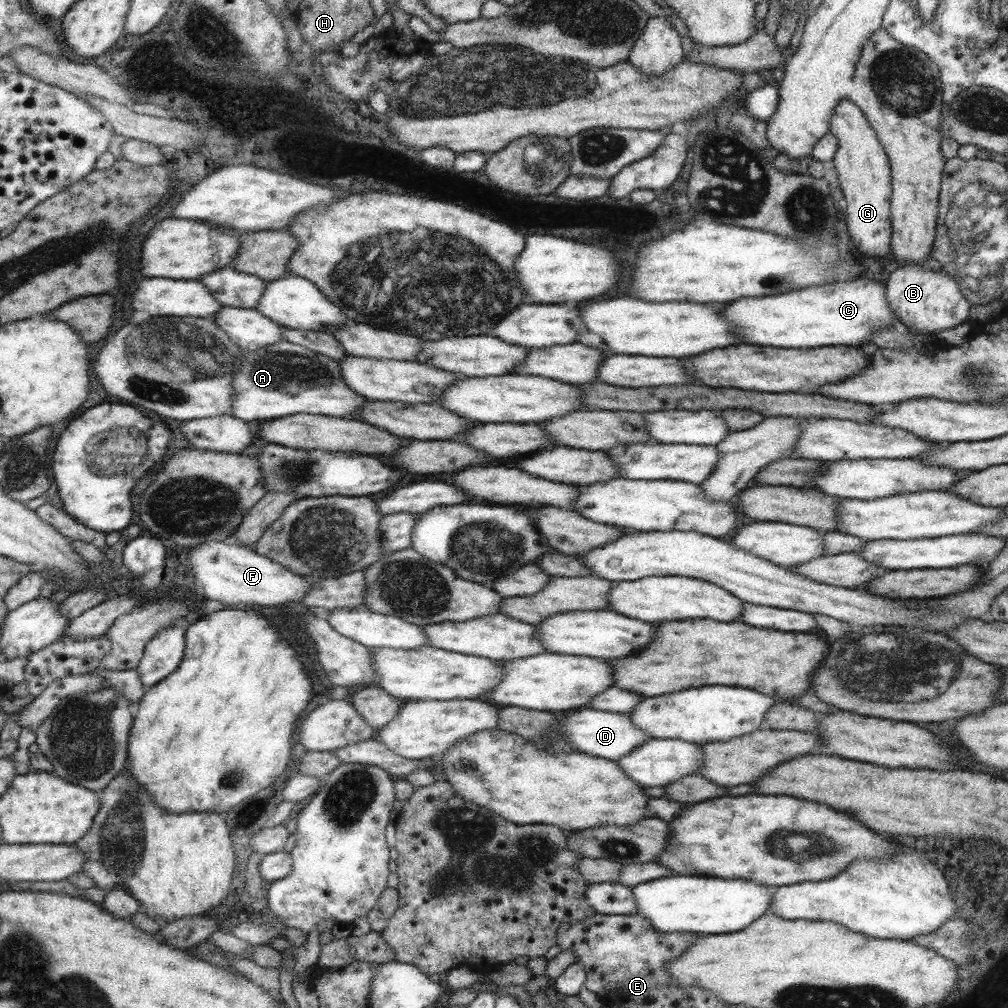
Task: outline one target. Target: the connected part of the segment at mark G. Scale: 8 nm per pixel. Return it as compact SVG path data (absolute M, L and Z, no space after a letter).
M848 99L840 100L833 107L832 114L829 115L829 133L835 137L837 141L837 150L833 156L833 166L838 174L838 186L845 198L845 224L847 224L847 232L851 236L851 244L860 254L871 257L873 259L881 258L890 252L891 247L891 166L887 161L887 156L884 154L884 148L881 148L879 138L876 137L876 132L868 124L868 119Z

